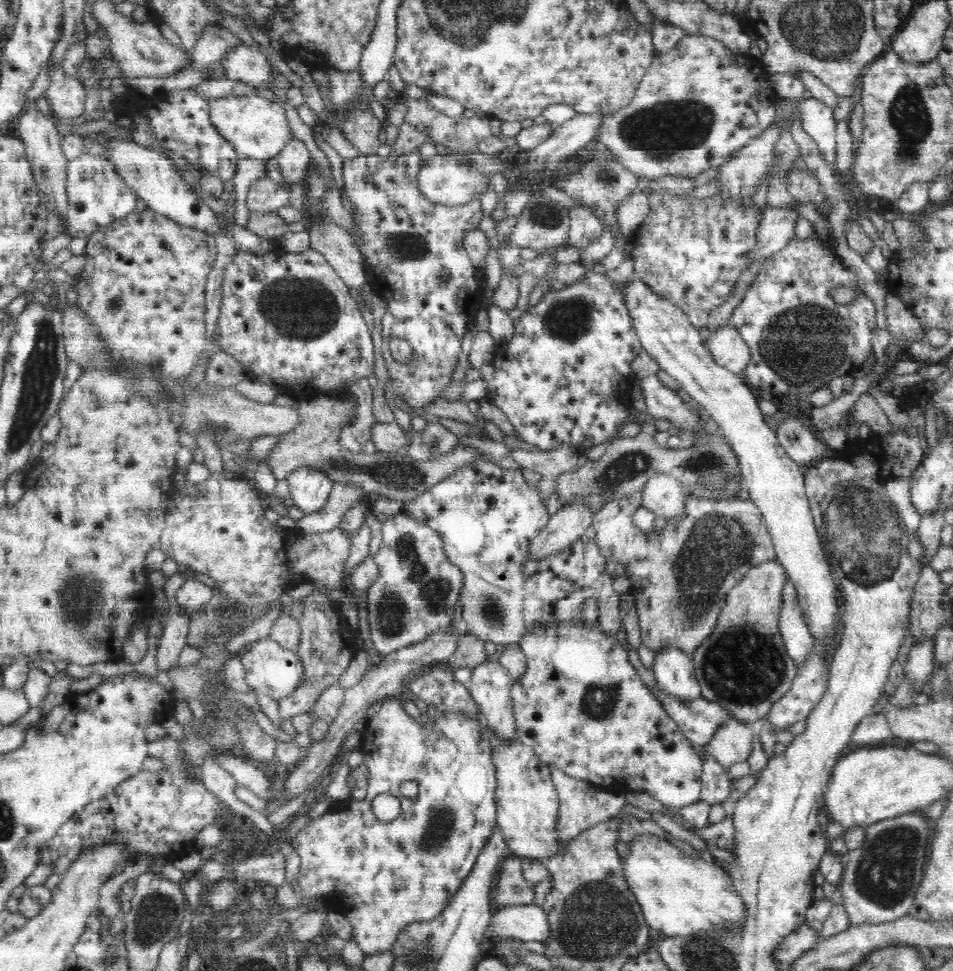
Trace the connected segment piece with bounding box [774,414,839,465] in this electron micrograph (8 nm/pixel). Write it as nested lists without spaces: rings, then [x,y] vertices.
[[[790,416],[774,429],[777,440],[788,457],[798,465],[814,464],[822,459],[834,459],[839,453],[813,436],[812,430]]]

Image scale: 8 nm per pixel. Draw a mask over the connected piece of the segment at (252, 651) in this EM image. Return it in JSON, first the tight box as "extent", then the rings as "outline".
{"extent":[241,638,304,701],"outline":[[[270,638],[249,644],[242,652],[241,661],[244,665],[246,683],[272,700],[277,701],[290,696],[304,681],[304,665],[297,651],[288,650]]]}

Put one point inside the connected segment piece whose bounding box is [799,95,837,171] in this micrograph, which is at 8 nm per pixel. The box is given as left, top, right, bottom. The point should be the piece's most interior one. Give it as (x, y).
(817, 119)

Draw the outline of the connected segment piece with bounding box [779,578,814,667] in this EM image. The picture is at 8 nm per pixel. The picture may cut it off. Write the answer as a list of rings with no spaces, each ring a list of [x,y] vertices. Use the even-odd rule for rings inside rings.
[[[788,578],[782,590],[779,627],[788,655],[800,667],[812,654],[814,637],[810,634],[797,596],[793,582]]]

